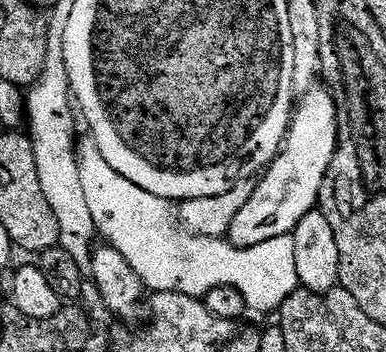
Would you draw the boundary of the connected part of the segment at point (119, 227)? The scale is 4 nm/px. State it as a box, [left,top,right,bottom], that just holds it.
[74,131,299,312]

